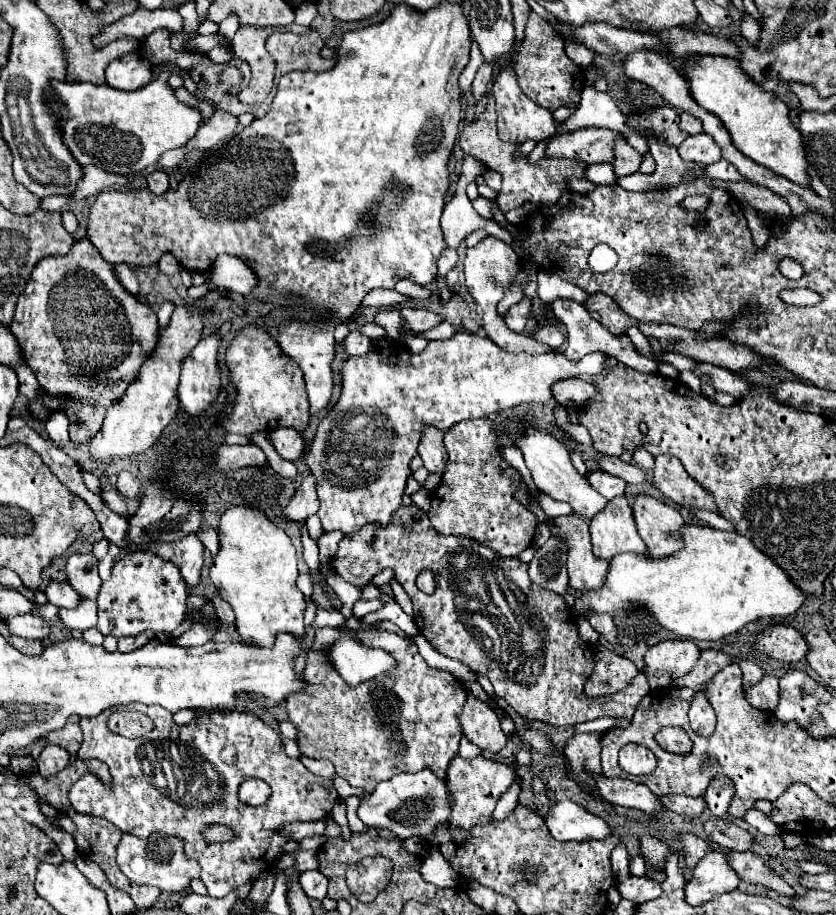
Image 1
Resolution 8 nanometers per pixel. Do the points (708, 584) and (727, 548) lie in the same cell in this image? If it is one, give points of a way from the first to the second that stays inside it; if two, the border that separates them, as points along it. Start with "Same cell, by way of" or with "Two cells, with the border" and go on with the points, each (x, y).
Same cell, by way of (712, 564)

